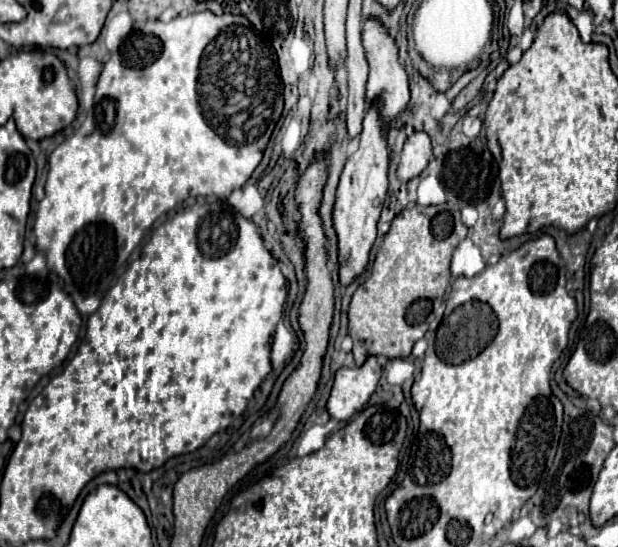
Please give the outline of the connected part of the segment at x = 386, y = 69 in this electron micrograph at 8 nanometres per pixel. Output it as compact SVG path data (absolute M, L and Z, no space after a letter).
M367 17L363 23L363 45L365 45L365 53L367 53L367 61L369 61L369 79L367 79L367 101L373 101L375 97L381 99L383 107L381 107L381 117L385 121L385 125L389 127L389 121L393 117L397 117L407 101L409 101L409 83L407 83L407 71L403 69L403 65L397 59L397 45L395 39L389 35L387 27L377 19L377 17Z

